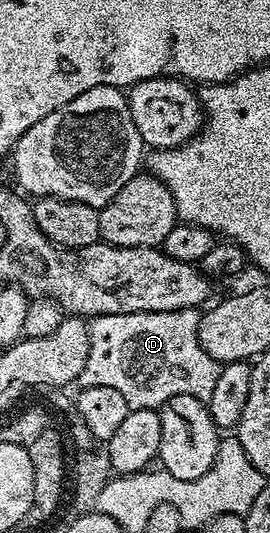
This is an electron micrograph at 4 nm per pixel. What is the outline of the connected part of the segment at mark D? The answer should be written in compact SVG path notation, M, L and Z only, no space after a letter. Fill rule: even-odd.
M187 308L91 317L90 354L82 366L80 387L114 386L126 398L129 409L159 409L174 394L190 394L207 402L214 394L222 365L202 350L198 338L201 315L200 308Z

